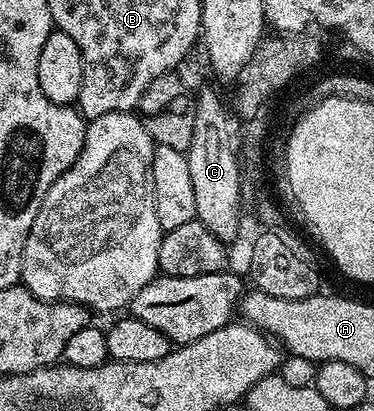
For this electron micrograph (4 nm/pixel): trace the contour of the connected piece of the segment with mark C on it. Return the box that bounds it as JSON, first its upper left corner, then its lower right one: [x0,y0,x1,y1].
[187,88,242,242]

